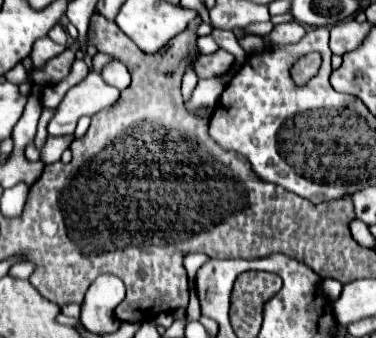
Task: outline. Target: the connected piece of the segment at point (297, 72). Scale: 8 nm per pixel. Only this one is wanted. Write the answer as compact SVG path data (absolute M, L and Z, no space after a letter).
M318 52L306 54L304 58L300 58L300 60L292 66L292 70L290 70L292 80L294 80L298 86L304 86L310 78L314 78L314 76L318 74L320 64L322 64L322 56L320 56Z

